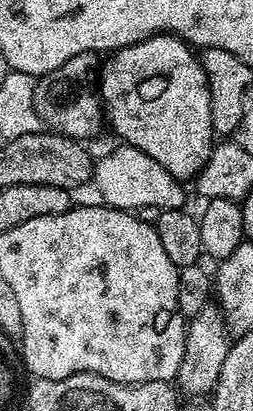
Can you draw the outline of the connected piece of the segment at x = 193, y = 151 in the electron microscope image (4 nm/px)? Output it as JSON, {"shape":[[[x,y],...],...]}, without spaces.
{"shape":[[[155,34],[149,38],[143,38],[138,44],[130,44],[115,51],[111,55],[112,62],[103,63],[102,69],[98,74],[98,93],[102,99],[103,105],[106,107],[107,125],[112,125],[114,133],[120,137],[127,145],[138,148],[142,152],[146,152],[146,156],[150,156],[150,160],[158,160],[158,164],[162,164],[162,168],[166,168],[166,172],[170,172],[172,178],[177,178],[180,183],[184,184],[195,179],[200,169],[206,164],[206,160],[210,156],[214,145],[214,131],[212,121],[210,120],[210,88],[208,87],[208,73],[204,71],[203,61],[198,57],[197,51],[193,49],[189,43],[183,38],[177,38],[174,34]]]}

